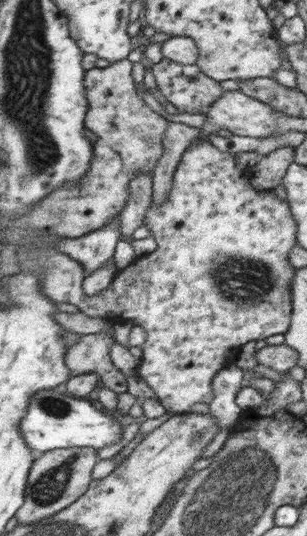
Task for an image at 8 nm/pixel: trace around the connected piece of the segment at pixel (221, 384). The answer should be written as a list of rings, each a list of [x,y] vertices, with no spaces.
[[[231,365],[218,371],[218,375],[212,379],[214,395],[212,401],[208,403],[208,409],[215,417],[219,429],[236,423],[240,417],[241,409],[234,400],[241,388],[242,372],[243,370],[237,366]]]

